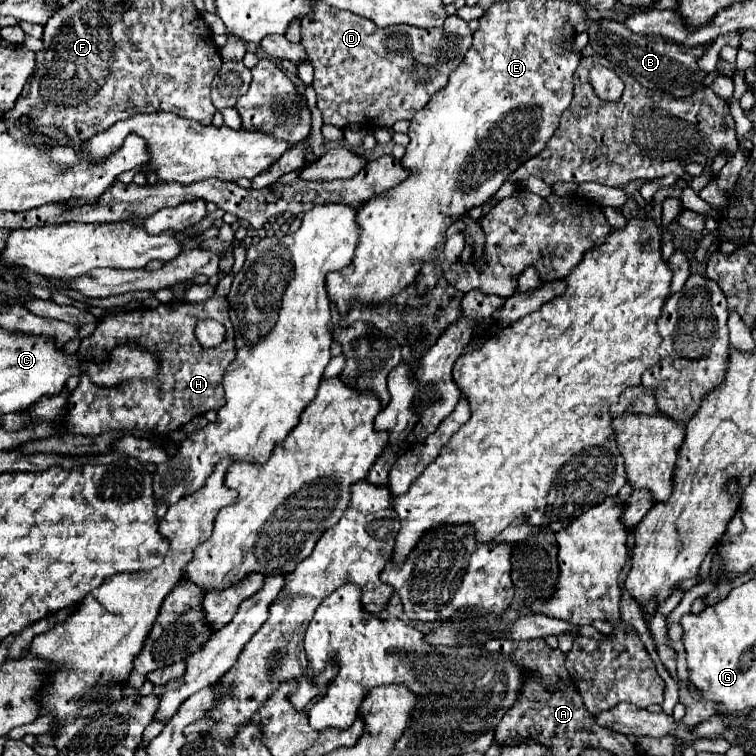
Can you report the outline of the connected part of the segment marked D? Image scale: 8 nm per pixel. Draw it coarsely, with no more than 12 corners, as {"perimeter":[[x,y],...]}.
{"perimeter":[[324,1],[302,21],[324,123],[410,121],[472,45]]}

